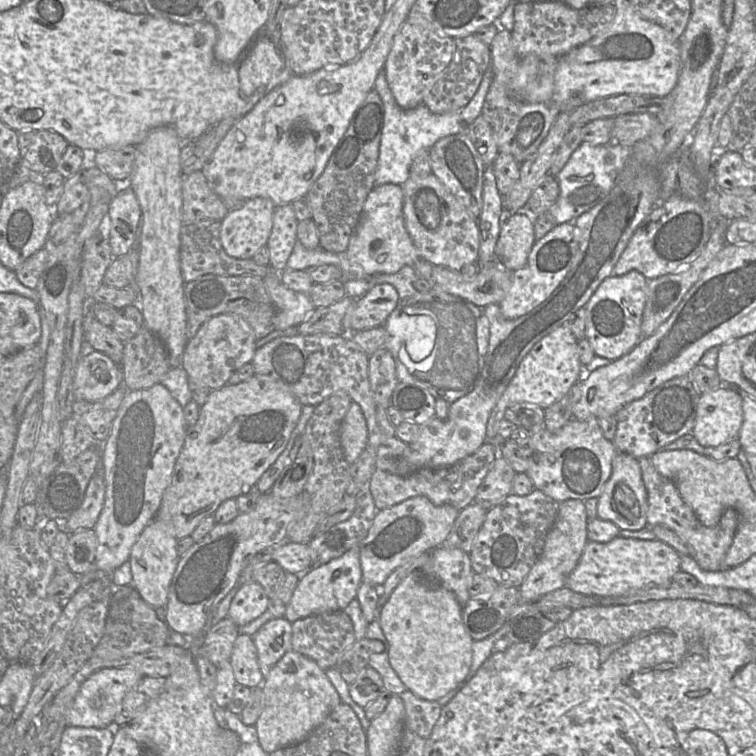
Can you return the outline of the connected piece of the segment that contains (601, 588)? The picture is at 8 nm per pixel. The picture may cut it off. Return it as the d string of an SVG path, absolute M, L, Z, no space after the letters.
M619 536L607 543L588 541L577 566L569 575L565 587L587 596L621 597L673 581L673 576L679 571L681 571L680 554L665 542L659 539L640 540Z

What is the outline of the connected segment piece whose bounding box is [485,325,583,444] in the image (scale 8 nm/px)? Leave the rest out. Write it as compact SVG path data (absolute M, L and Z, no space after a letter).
M563 325L542 338L533 346L533 348L529 351L529 353L520 363L514 377L512 378L506 390L504 391L496 406L492 410L487 422L485 442L493 444L494 424L504 419L506 410L512 404L517 402L527 402L537 405L542 409L546 409L553 403L561 400L565 395L569 393L571 388L582 379L583 365L579 360L577 352L577 341L578 340L575 338L570 328Z

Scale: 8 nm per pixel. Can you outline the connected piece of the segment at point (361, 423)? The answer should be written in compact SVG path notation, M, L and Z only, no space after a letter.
M352 402L340 428L340 442L344 458L354 463L368 445L368 429L361 407Z

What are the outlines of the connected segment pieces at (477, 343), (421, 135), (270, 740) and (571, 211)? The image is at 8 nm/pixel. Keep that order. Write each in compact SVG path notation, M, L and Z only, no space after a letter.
M404 266L393 274L373 274L368 278L372 284L389 283L398 293L397 305L384 323L384 347L391 353L395 362L399 360L407 368L416 380L416 386L426 389L435 399L443 399L451 404L467 395L477 381L488 349L490 322L483 308L445 292L438 285L431 284L428 292L419 293L413 287L416 277L412 266Z
M489 69L484 73L477 92L466 106L453 112L435 114L424 105L418 105L413 109L401 108L393 97L384 73L381 72L373 88L380 96L384 106L384 123L375 171L375 186L383 184L402 186L409 179L409 168L418 152L429 150L438 140L446 136L454 134L467 135L469 126L479 115L482 115L484 100L492 79L492 71Z
M287 651L281 657L264 678L261 689L264 702L254 727L267 754L303 742L342 703L325 670L295 651Z
M582 142L555 176L560 193L557 201L547 211L555 225L573 223L576 218L603 200L614 188L617 176L625 168L632 154L633 147L616 142L605 145Z

